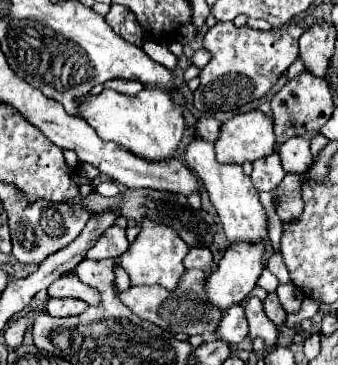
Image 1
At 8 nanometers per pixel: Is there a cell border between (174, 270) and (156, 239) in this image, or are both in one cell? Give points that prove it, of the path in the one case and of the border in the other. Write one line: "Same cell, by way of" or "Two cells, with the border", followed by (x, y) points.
Same cell, by way of (167, 253)

